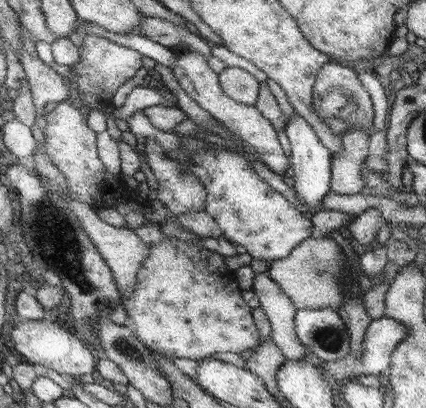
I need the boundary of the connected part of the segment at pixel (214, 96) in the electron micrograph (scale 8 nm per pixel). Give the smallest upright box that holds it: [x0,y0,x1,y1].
[170,47,289,177]

